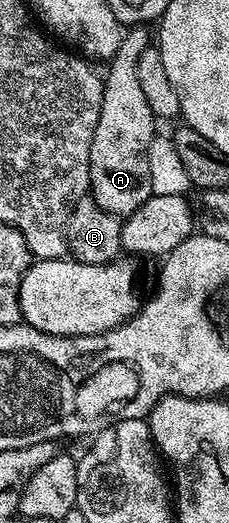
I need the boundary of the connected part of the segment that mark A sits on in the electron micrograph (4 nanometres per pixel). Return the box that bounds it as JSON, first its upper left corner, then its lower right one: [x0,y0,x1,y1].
[89,26,156,218]

